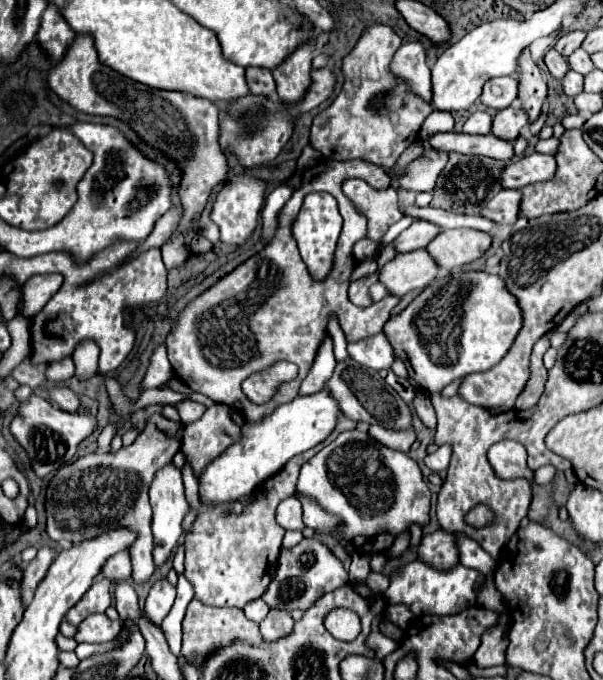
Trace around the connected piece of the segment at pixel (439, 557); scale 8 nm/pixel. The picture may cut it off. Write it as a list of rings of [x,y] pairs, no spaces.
[[[443,529],[423,535],[421,545],[417,549],[417,559],[425,559],[425,563],[429,563],[431,567],[437,567],[439,571],[457,567],[459,565],[457,537]]]

